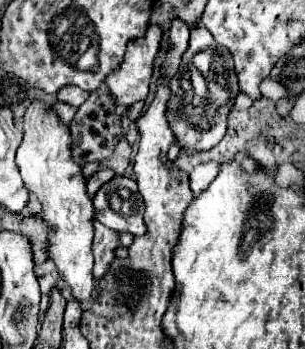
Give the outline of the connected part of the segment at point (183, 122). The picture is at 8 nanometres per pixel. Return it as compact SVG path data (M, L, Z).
M167 109L169 125L177 137L177 143L189 151L203 151L217 145L227 131L229 111L217 111L213 125L207 131L199 131L189 123L189 115L179 109Z

